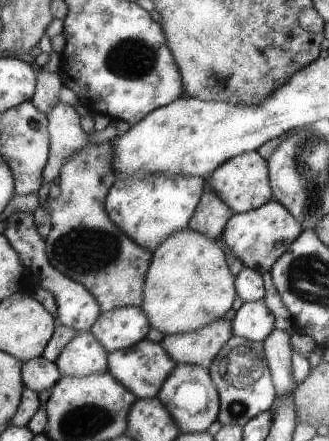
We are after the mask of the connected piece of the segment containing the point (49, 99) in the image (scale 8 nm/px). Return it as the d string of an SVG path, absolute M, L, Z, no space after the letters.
M42 68L34 71L36 71L36 93L30 102L36 109L48 115L60 103L60 91L64 83L57 72L50 73Z

